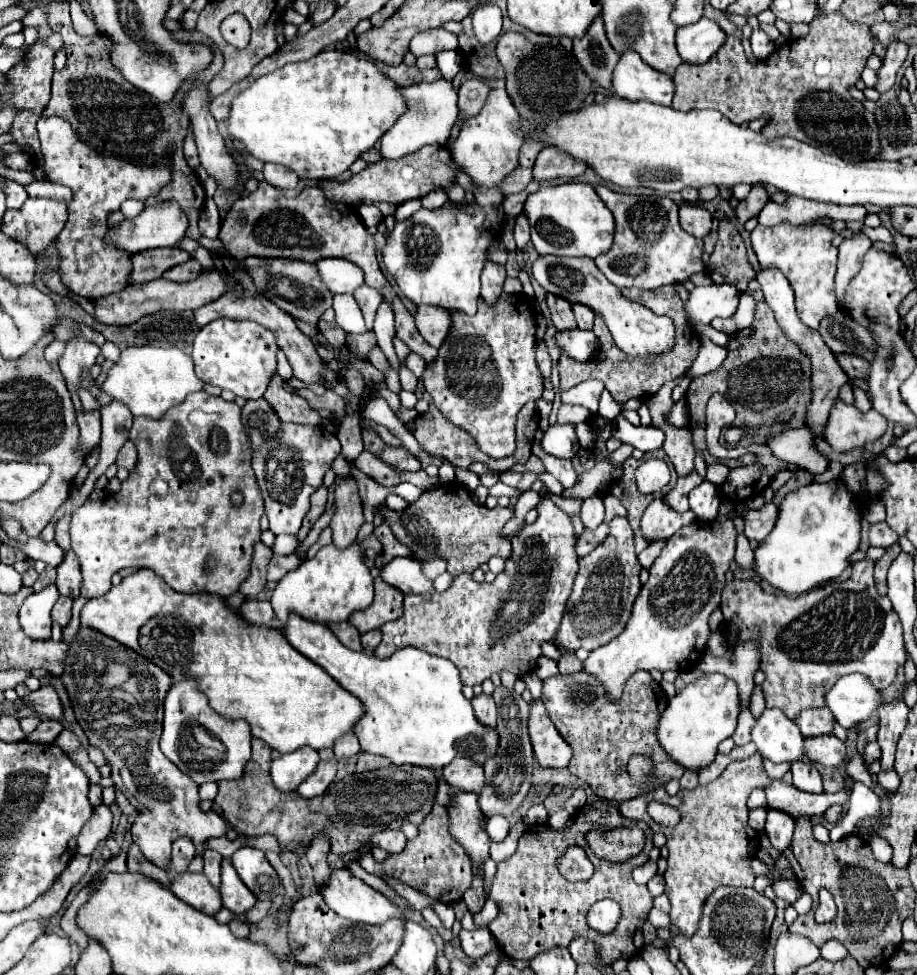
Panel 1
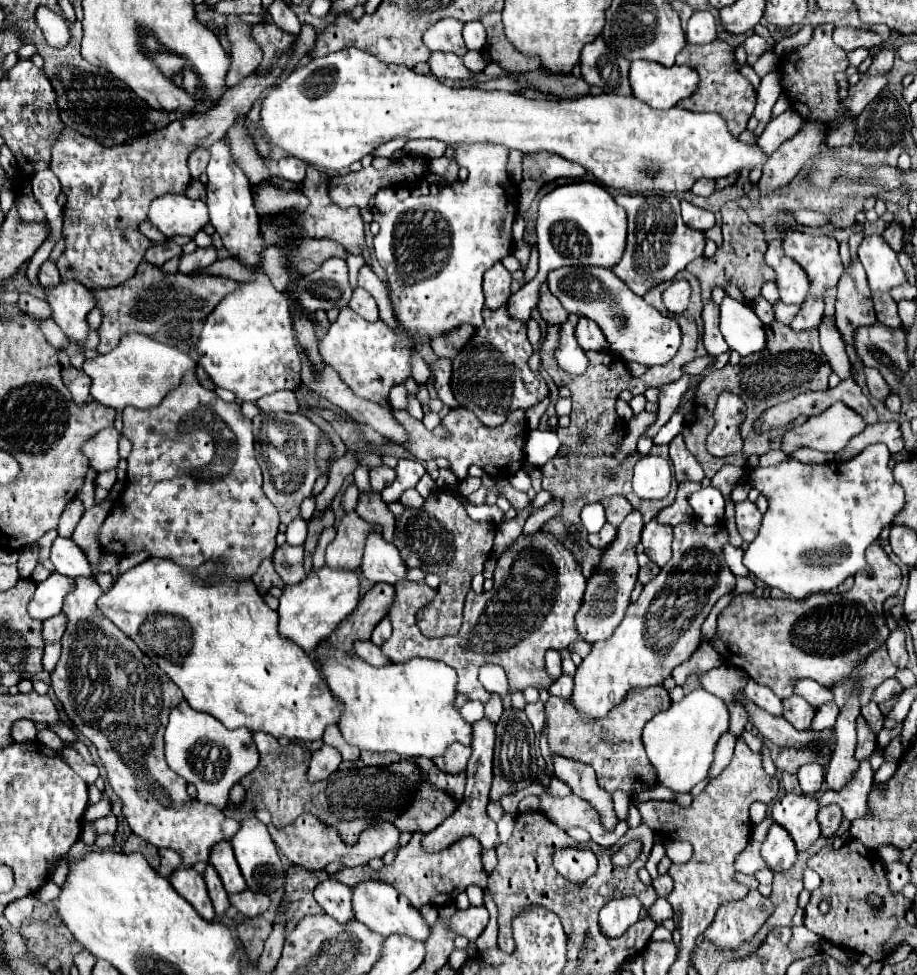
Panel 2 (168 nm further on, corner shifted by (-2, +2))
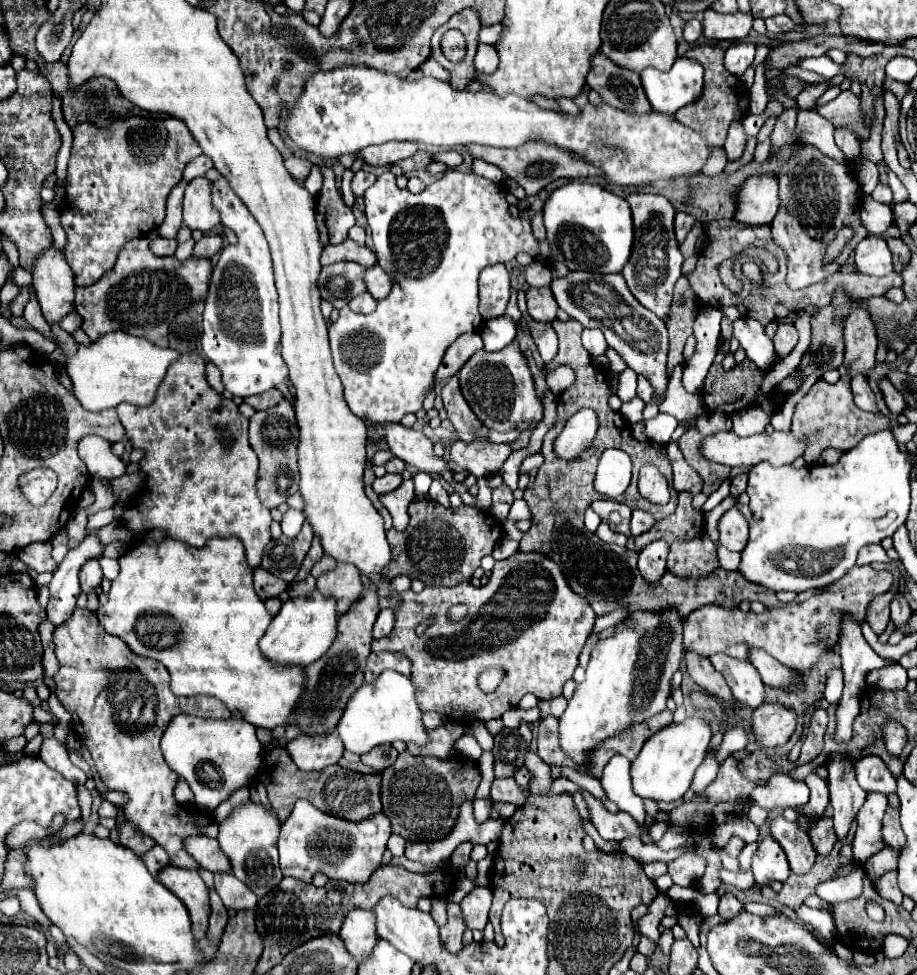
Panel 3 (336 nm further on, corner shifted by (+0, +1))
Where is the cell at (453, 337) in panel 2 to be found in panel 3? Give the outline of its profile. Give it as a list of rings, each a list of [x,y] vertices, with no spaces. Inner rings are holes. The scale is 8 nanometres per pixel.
[[[468,332],[468,334],[462,334],[448,350],[446,350],[446,356],[436,372],[436,382],[440,380],[448,380],[452,378],[454,374],[458,374],[460,366],[464,366],[464,362],[476,352],[482,348],[482,338],[478,332]]]

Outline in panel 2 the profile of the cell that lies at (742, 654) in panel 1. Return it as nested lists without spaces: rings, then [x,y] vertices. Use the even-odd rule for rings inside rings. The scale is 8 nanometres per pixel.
[[[742,701],[730,703],[728,709],[730,709],[730,729],[728,729],[728,731],[730,731],[734,737],[740,737],[742,729],[750,723],[748,709],[746,709],[746,705],[744,705]]]

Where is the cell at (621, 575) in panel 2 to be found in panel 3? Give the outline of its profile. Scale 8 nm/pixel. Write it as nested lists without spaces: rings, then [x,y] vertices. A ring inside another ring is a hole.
[[[634,510],[632,512],[632,522],[630,522],[632,538],[640,536],[646,530],[650,530],[654,524],[656,524],[656,520],[654,520],[654,516],[650,512],[646,512],[646,510]]]

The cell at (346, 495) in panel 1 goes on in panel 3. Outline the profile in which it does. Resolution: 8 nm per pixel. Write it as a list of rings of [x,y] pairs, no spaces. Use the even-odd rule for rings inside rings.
[[[338,564],[336,570],[318,578],[318,590],[324,598],[336,600],[338,614],[346,614],[348,608],[362,596],[360,572],[352,564]]]

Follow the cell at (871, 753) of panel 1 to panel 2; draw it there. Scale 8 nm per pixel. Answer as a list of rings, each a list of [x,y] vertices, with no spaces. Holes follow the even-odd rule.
[[[862,759],[860,767],[854,771],[854,777],[844,785],[844,789],[838,793],[828,789],[820,797],[820,805],[836,803],[842,809],[844,817],[850,821],[866,815],[866,799],[872,787],[872,777],[874,769],[870,765],[870,759]]]

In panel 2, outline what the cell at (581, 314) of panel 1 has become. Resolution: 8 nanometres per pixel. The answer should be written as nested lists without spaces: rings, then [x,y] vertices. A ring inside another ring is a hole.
[[[580,317],[580,319],[578,319],[576,337],[578,337],[578,343],[580,343],[584,349],[610,351],[604,333],[598,329],[598,325],[594,325],[594,321],[588,321],[586,317]]]

